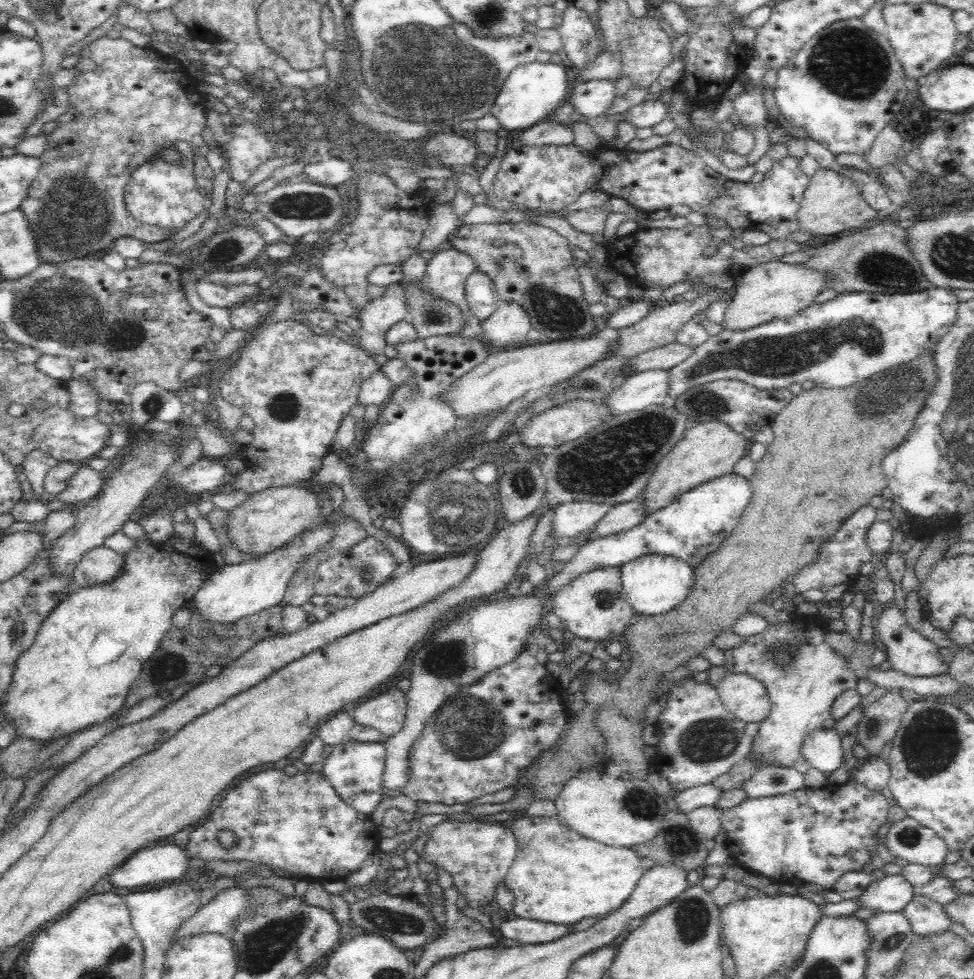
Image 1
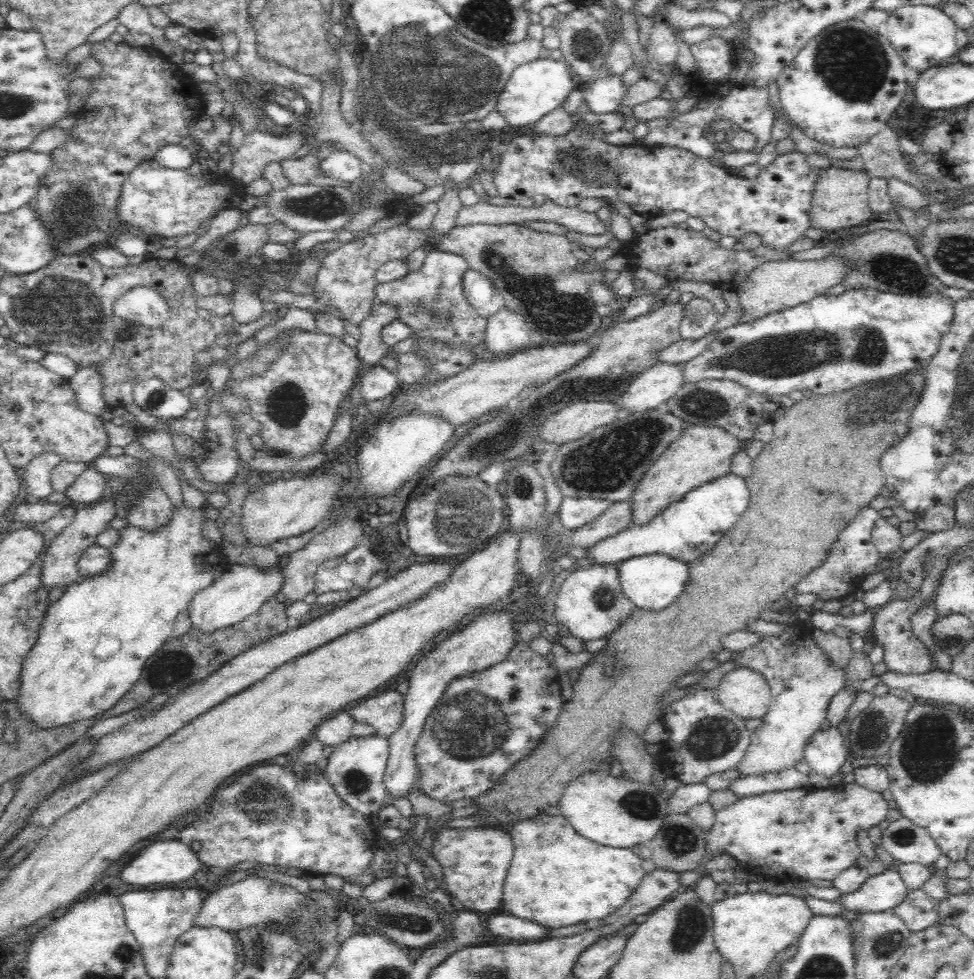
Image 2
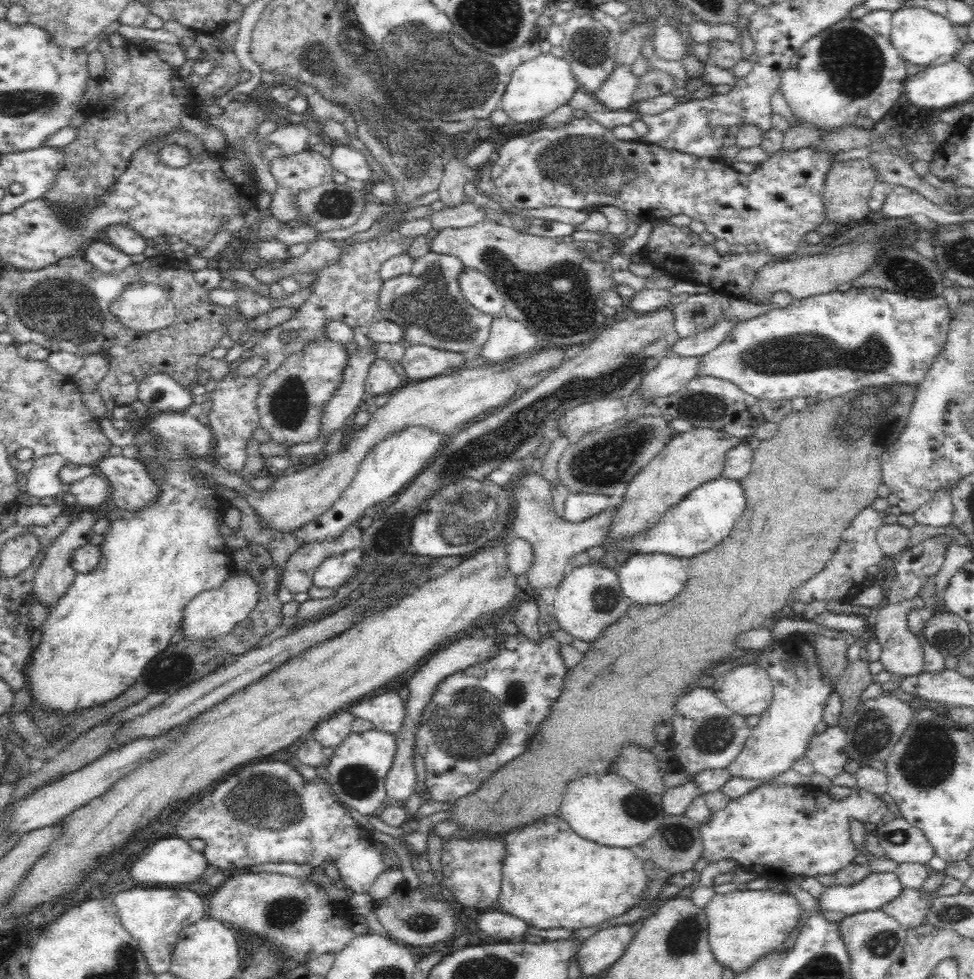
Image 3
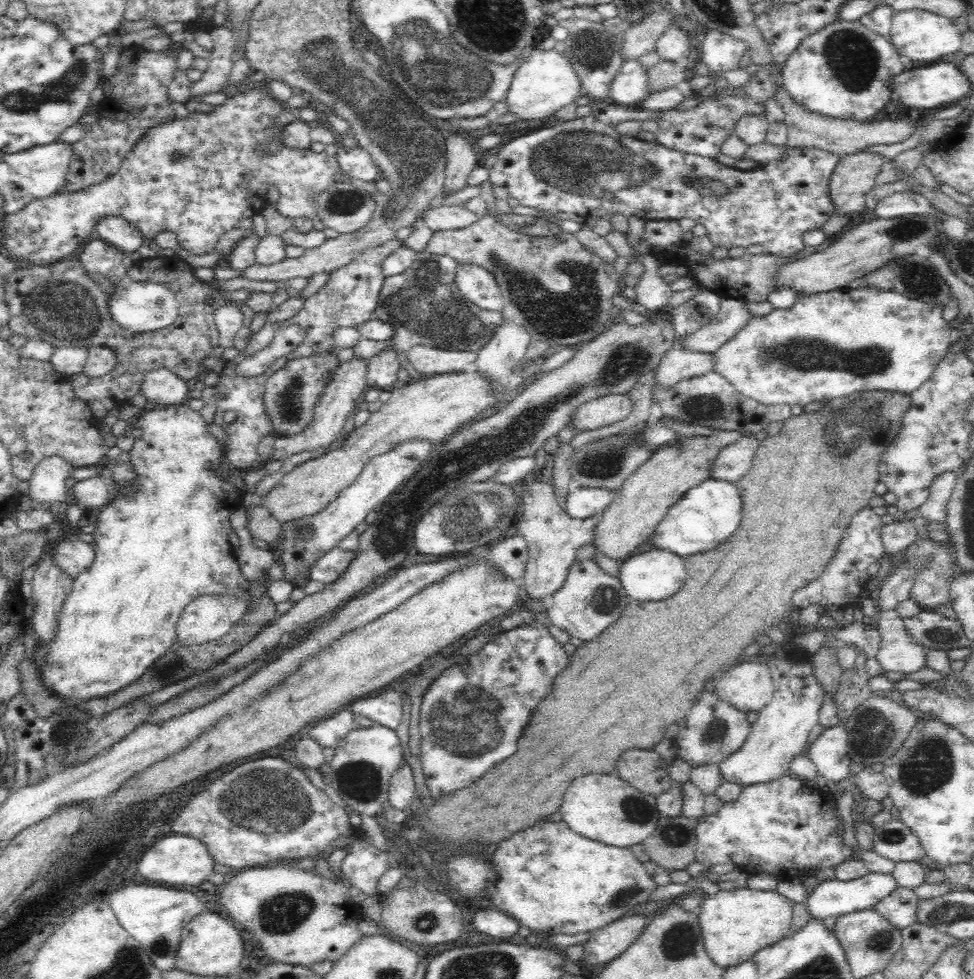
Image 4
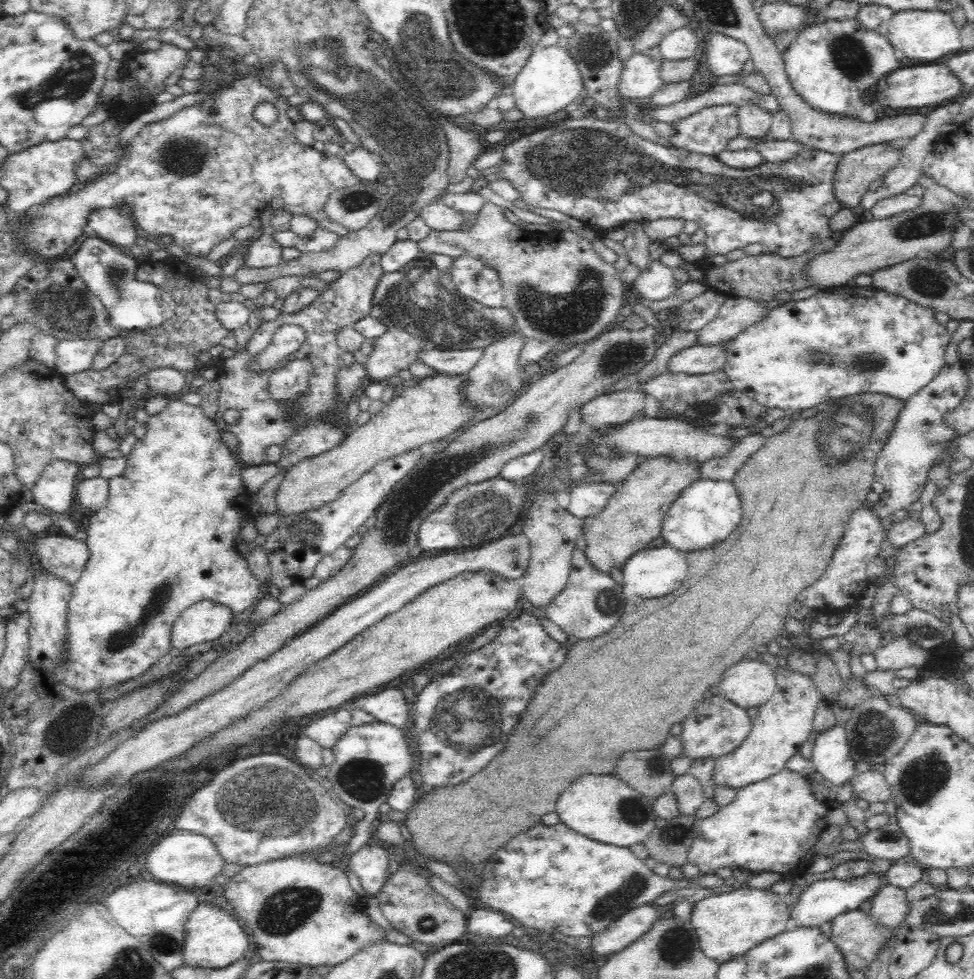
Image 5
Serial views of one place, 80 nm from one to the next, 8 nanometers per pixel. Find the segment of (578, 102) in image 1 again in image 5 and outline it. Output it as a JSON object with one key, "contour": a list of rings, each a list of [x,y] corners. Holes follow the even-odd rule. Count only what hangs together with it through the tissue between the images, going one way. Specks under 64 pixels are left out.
{"contour":[[[635,52],[627,60],[625,67],[622,69],[620,84],[618,86],[622,100],[631,98],[652,98],[652,96],[664,86],[662,72],[660,72],[663,62],[664,59],[662,58],[654,59],[644,52]]]}

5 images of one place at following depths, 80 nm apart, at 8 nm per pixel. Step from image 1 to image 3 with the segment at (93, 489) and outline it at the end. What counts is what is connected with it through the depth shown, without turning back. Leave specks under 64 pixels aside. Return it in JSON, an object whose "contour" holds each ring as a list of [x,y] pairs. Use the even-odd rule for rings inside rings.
{"contour":[[[97,471],[73,482],[66,489],[74,494],[77,504],[85,507],[108,505],[108,480]]]}

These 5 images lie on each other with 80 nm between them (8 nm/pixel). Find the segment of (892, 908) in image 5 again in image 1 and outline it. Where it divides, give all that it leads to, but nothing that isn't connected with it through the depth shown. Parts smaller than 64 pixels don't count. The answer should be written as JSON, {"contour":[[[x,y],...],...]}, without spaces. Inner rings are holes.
{"contour":[[[919,891],[910,898],[908,904],[904,904],[901,911],[916,935],[940,934],[946,932],[953,923],[941,904]]]}

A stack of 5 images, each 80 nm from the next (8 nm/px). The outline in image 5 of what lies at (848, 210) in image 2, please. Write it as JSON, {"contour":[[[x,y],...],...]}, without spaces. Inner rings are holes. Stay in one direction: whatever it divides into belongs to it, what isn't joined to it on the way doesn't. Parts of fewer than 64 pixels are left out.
{"contour":[[[904,141],[880,142],[880,144],[870,144],[856,150],[851,150],[851,152],[839,157],[833,187],[834,194],[841,202],[843,208],[850,209],[858,206],[858,204],[860,204],[860,198],[866,194],[867,187],[898,166],[900,156],[902,156],[902,152],[904,152],[904,144]]]}

